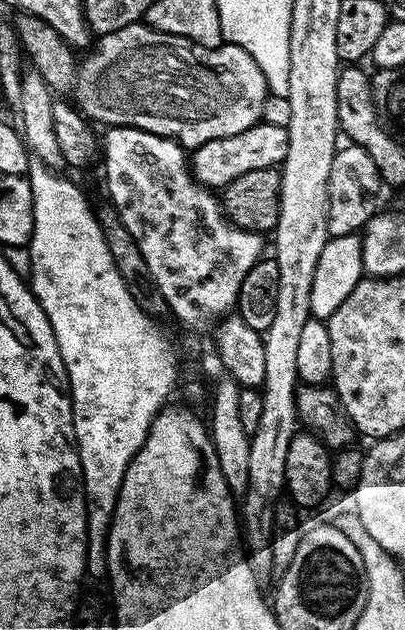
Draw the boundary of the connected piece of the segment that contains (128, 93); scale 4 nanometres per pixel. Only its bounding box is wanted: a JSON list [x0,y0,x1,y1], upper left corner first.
[74,24,269,148]

